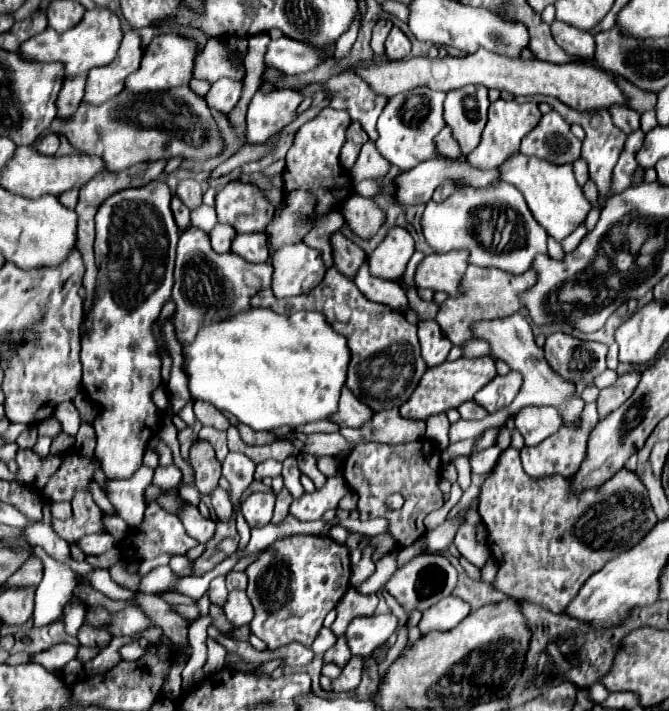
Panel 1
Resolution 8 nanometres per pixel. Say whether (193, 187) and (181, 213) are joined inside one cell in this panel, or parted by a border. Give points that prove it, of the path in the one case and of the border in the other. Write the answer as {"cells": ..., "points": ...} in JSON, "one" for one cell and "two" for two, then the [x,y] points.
{"cells":"two","points":[[175,195],[177,197],[180,197],[180,200],[191,211]]}

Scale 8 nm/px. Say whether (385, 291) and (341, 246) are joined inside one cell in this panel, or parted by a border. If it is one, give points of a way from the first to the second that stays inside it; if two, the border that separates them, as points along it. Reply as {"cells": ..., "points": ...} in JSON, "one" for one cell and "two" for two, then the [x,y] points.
{"cells":"two","points":[[354,279],[356,272],[360,269],[360,266],[363,265],[364,260],[367,257]]}

